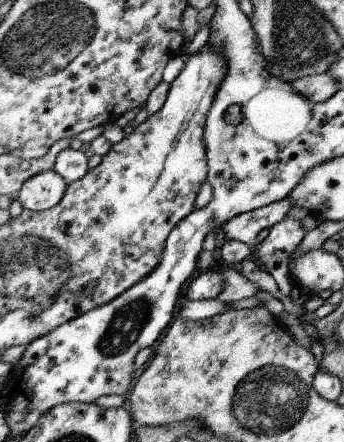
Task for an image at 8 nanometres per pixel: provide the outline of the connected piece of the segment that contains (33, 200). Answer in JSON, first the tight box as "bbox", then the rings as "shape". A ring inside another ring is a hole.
{"bbox":[18,170,67,212],"shape":[[[54,170],[38,172],[22,184],[18,200],[30,212],[43,211],[56,206],[67,188],[66,181]]]}

